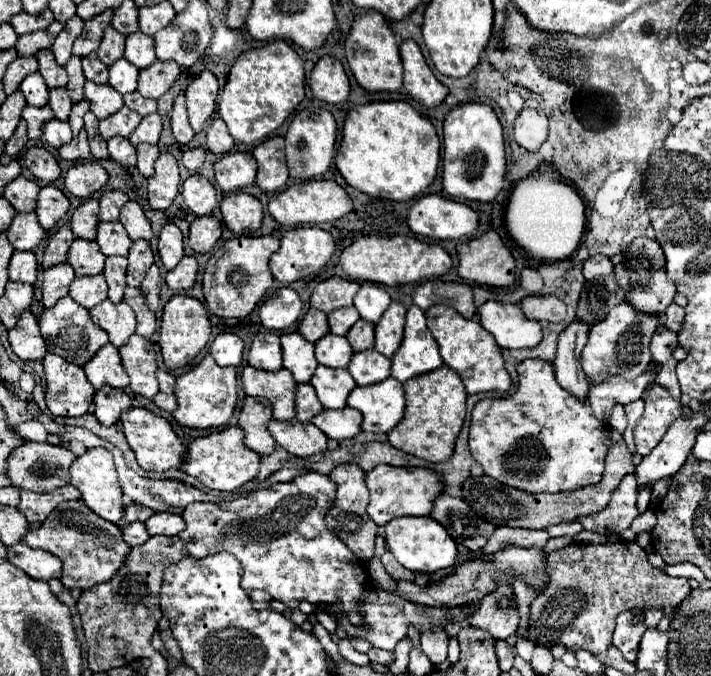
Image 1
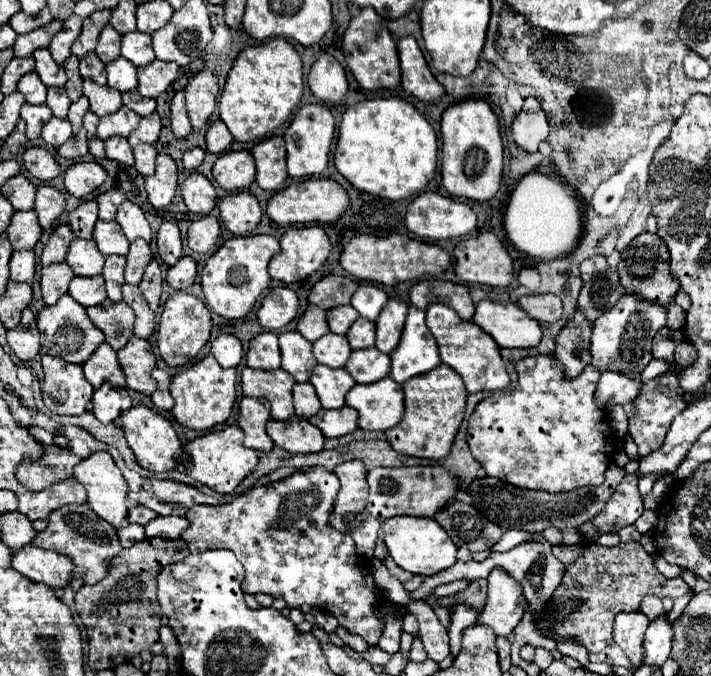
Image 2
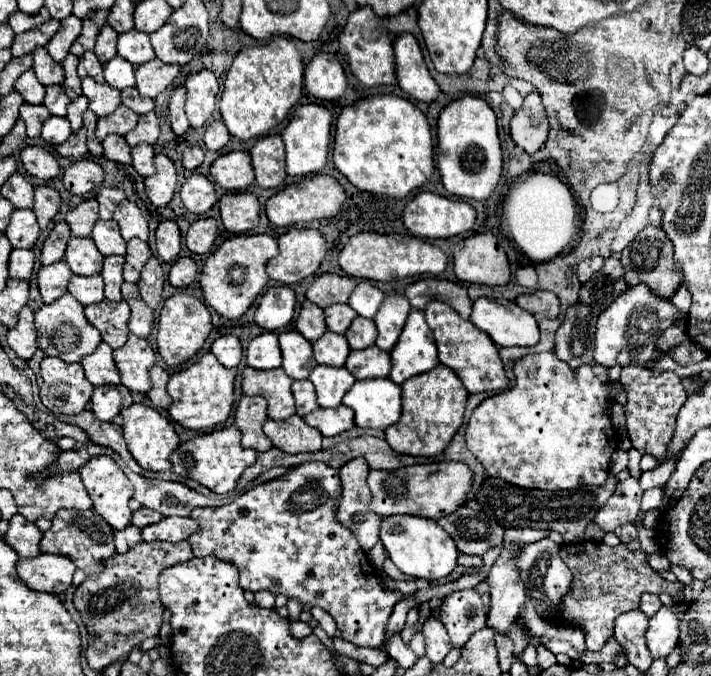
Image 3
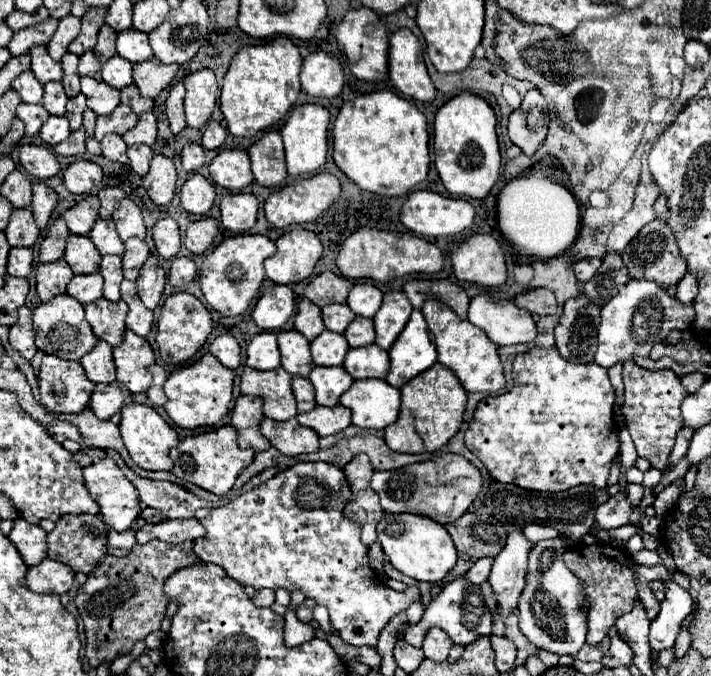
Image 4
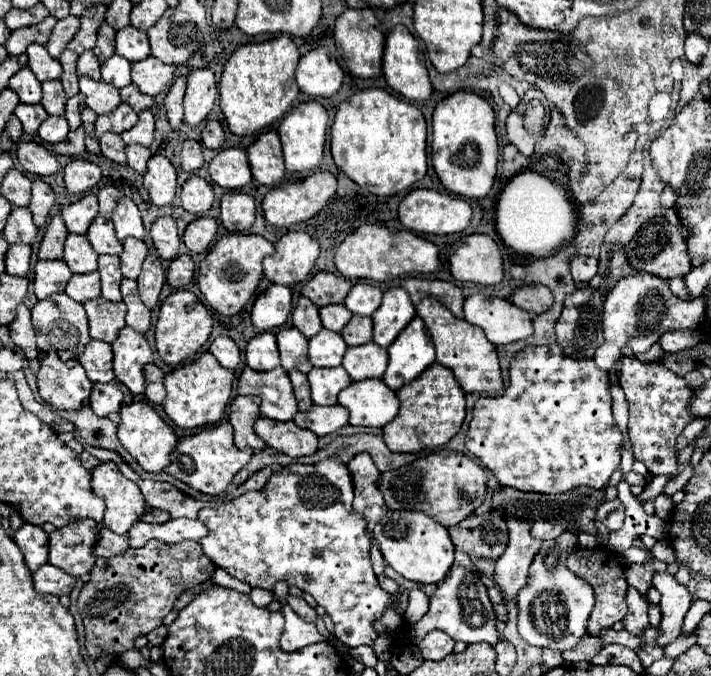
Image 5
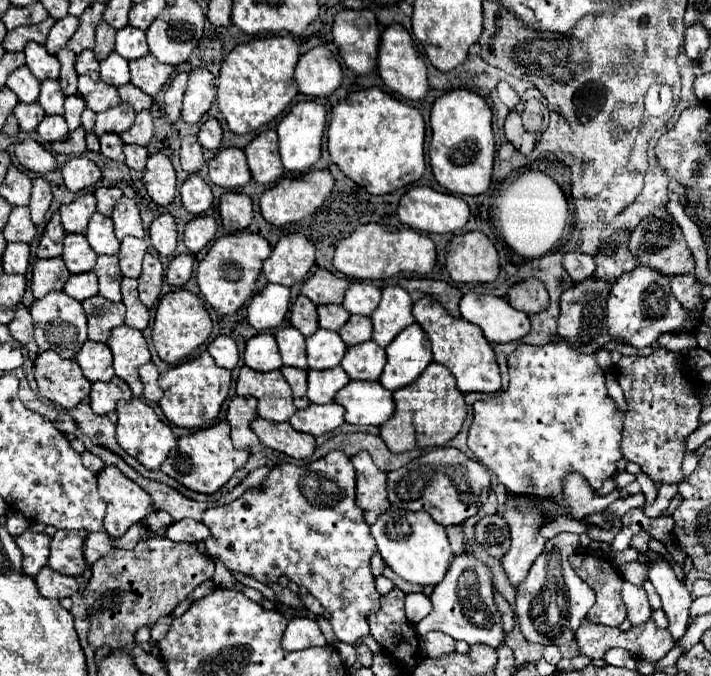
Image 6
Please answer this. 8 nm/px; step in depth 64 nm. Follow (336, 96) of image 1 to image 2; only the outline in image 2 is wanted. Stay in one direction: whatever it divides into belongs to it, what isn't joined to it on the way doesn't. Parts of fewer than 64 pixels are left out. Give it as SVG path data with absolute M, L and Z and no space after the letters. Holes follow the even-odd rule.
M320 54L308 72L308 86L316 98L324 102L340 102L348 92L346 72L334 56Z

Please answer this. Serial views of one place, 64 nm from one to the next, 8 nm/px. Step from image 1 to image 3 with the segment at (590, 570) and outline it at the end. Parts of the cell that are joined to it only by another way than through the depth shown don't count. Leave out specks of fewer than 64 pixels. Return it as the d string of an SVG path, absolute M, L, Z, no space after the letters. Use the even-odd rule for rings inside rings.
M586 540L580 544L562 546L560 556L574 574L572 592L564 598L562 612L568 622L584 628L588 650L600 650L606 644L614 630L614 618L628 610L636 610L640 604L640 594L666 592L672 596L672 592L680 592L684 588L682 582L664 580L656 570L648 566L646 552L632 552L626 548L626 544L606 546L602 542Z

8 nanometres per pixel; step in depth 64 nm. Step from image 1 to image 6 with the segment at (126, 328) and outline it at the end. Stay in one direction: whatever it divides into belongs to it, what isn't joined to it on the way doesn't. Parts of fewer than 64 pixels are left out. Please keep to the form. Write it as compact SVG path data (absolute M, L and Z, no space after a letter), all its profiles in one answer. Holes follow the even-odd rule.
M92 296L82 302L88 318L88 340L106 342L110 330L124 324L124 304Z

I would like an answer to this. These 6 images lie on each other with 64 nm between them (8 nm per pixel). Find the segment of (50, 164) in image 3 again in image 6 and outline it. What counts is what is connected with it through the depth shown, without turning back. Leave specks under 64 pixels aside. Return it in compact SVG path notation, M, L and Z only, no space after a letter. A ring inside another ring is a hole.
M26 140L26 142L16 144L14 154L24 168L28 168L36 174L46 174L46 172L56 170L54 156L42 144L38 144L36 140Z

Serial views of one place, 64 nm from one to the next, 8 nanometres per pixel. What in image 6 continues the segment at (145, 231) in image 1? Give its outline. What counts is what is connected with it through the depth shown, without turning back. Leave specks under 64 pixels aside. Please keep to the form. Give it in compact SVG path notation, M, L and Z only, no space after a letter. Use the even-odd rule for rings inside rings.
M122 196L118 200L118 204L114 206L114 214L110 216L114 222L114 234L118 240L126 238L126 236L136 236L136 238L144 238L144 228L142 228L142 220L140 220L140 210L136 206L134 200Z

